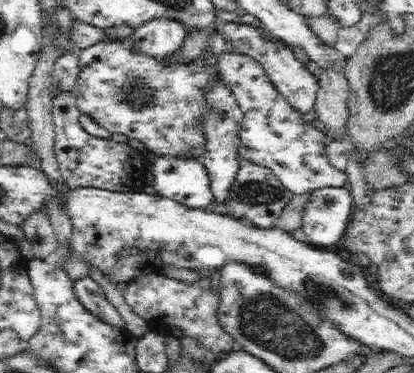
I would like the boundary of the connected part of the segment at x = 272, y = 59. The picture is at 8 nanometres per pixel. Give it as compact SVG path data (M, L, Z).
M240 22L218 23L217 32L221 33L225 40L231 41L231 46L235 53L252 56L261 67L265 69L269 81L282 92L283 97L287 99L289 105L301 114L306 114L314 110L317 91L319 91L319 80L308 72L305 64L295 59L293 49L290 45L283 43L281 40L276 42L267 41L259 31L249 24Z

